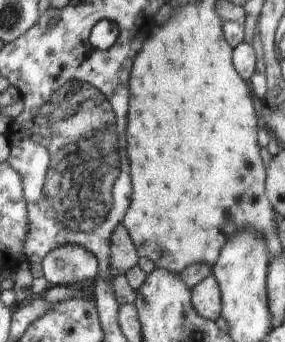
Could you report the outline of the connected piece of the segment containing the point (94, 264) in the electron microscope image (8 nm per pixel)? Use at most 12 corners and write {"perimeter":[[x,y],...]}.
{"perimeter":[[77,244],[54,248],[41,264],[54,286],[99,272],[98,257]]}

